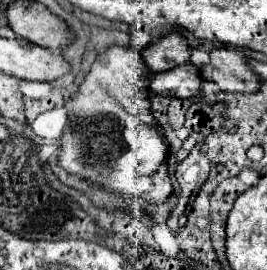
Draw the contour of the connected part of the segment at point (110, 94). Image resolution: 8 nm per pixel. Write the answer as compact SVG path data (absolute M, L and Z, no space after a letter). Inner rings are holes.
M170 33L162 37L158 43L148 45L142 53L138 53L132 47L122 45L110 45L104 53L98 53L96 61L92 63L90 73L84 77L78 93L74 99L70 99L70 127L62 135L62 153L60 153L60 165L68 173L76 173L92 183L98 183L102 187L108 187L112 191L118 191L128 197L144 197L150 203L162 203L172 193L170 177L156 175L152 177L160 165L166 161L166 141L162 137L162 129L150 115L150 101L148 101L148 81L146 81L146 69L144 63L150 67L150 71L168 71L182 63L188 63L190 59L190 45L186 37L180 33Z

